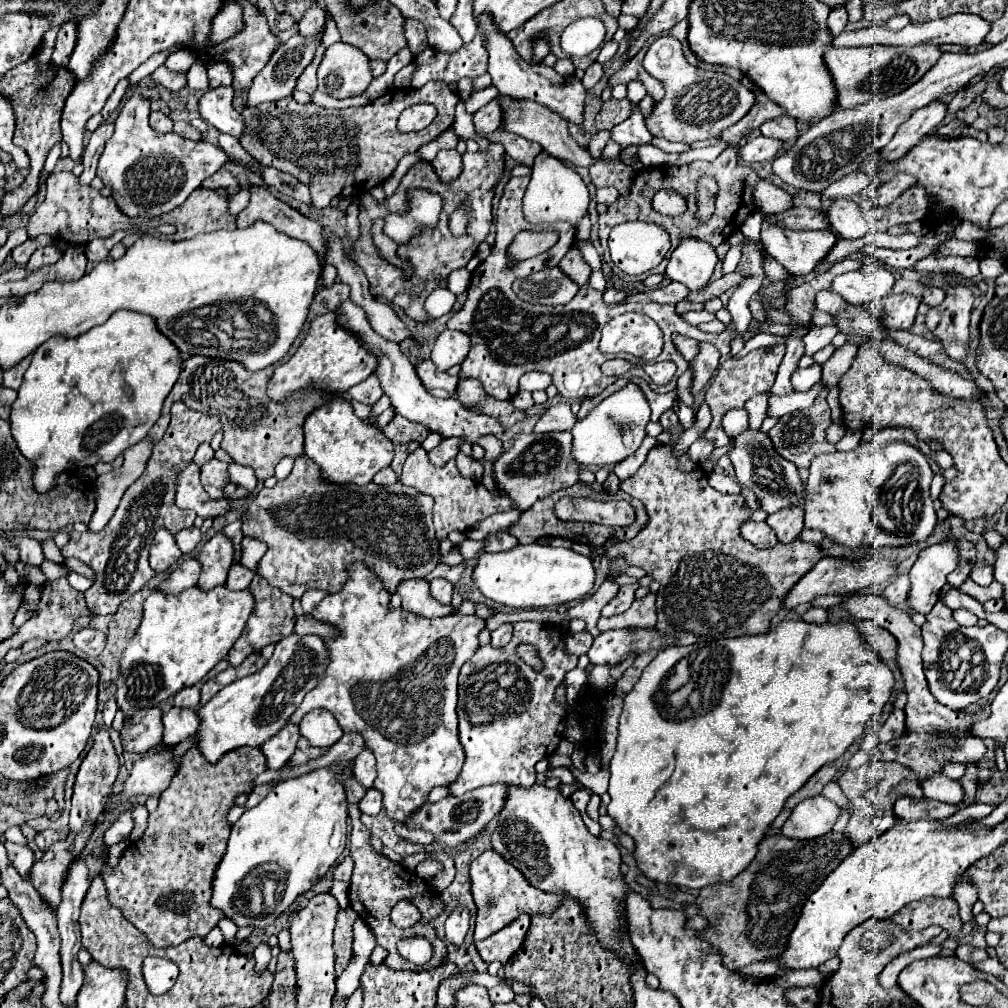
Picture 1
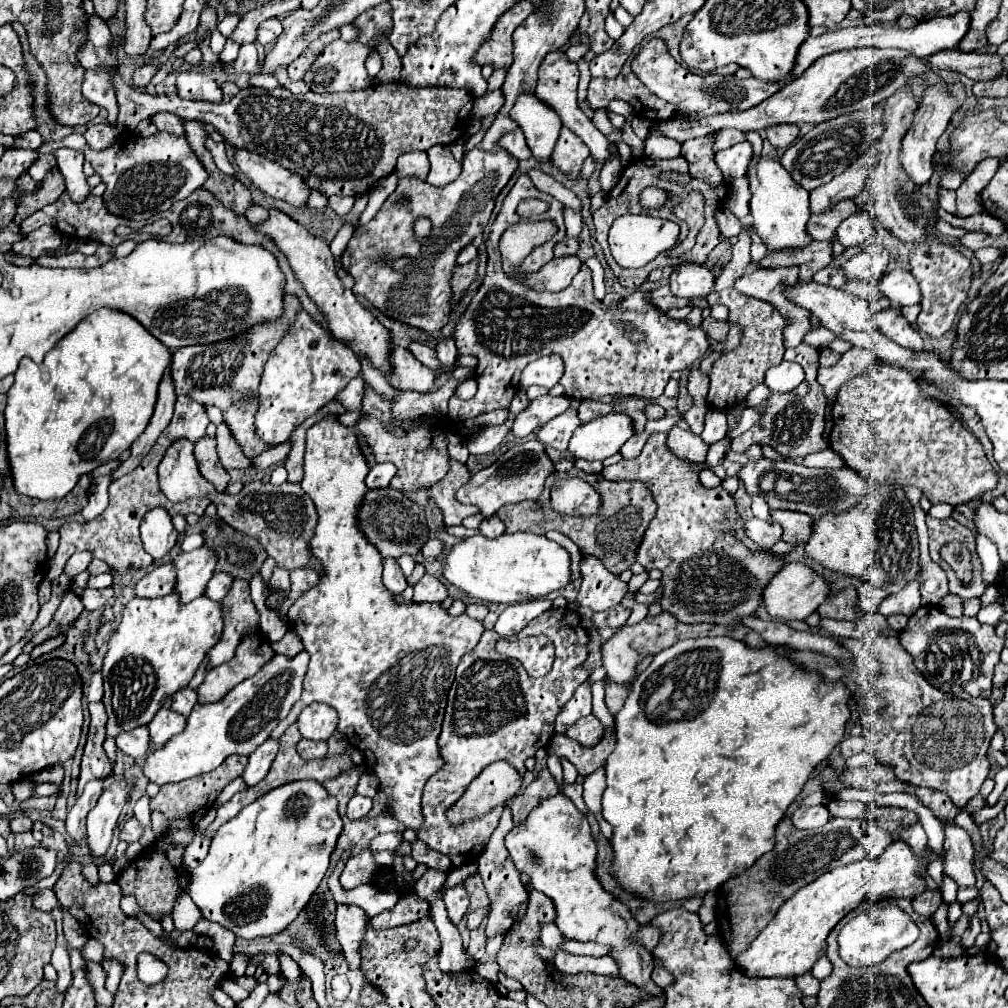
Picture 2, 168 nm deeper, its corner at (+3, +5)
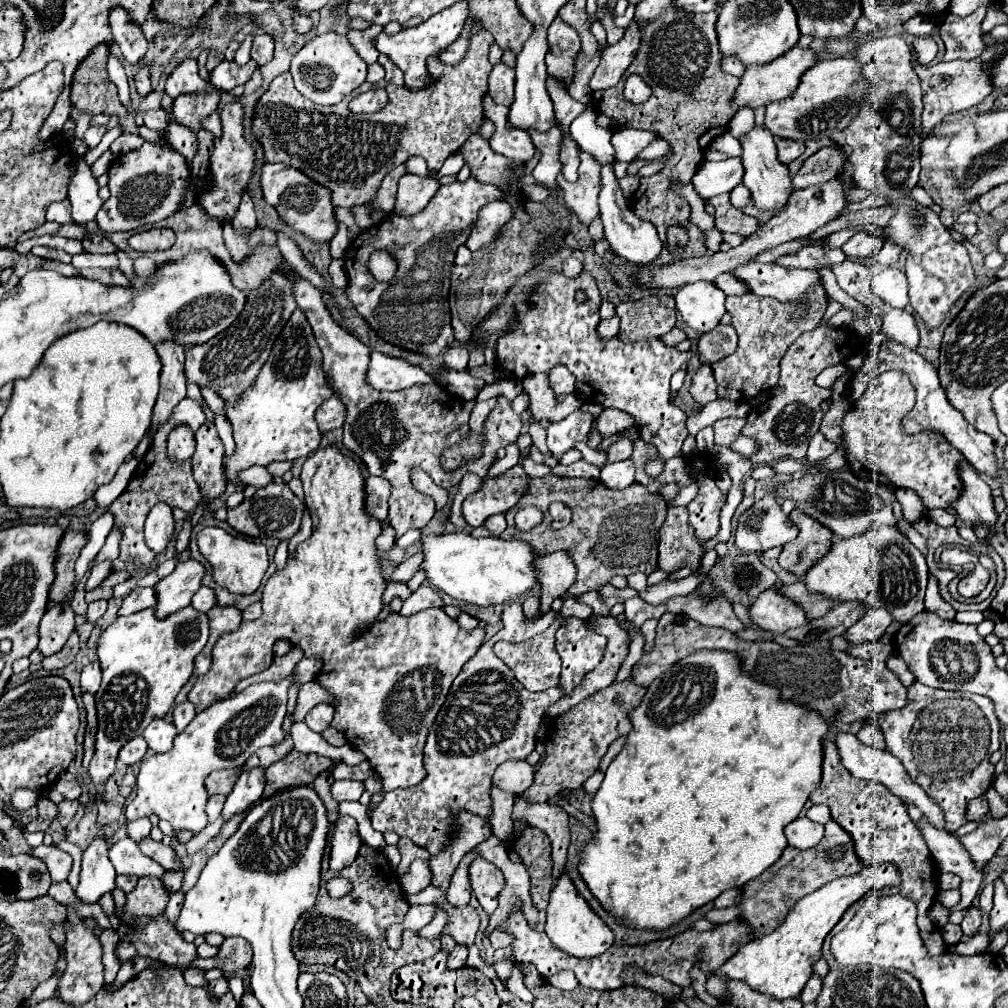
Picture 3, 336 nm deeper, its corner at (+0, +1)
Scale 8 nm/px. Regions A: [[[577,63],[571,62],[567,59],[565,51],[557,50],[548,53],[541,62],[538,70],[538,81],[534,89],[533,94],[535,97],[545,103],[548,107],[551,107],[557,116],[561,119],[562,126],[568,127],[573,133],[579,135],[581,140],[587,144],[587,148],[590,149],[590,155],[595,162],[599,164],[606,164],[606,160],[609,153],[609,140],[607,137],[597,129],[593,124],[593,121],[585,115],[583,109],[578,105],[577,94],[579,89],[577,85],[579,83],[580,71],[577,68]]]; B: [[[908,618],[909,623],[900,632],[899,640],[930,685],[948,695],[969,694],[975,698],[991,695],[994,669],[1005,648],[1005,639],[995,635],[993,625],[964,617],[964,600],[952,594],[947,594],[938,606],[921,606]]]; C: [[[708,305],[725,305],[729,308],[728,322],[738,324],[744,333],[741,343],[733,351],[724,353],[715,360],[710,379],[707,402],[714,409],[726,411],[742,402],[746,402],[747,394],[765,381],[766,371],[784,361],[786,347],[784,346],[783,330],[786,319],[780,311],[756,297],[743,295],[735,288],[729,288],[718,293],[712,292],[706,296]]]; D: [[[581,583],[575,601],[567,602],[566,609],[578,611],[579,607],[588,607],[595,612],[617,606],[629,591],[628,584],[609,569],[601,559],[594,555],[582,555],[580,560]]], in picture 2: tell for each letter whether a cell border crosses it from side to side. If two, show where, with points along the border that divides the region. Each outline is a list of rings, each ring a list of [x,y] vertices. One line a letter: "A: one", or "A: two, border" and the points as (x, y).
A: one
B: two, border (937, 606), (951, 617), (963, 616)
C: one
D: one

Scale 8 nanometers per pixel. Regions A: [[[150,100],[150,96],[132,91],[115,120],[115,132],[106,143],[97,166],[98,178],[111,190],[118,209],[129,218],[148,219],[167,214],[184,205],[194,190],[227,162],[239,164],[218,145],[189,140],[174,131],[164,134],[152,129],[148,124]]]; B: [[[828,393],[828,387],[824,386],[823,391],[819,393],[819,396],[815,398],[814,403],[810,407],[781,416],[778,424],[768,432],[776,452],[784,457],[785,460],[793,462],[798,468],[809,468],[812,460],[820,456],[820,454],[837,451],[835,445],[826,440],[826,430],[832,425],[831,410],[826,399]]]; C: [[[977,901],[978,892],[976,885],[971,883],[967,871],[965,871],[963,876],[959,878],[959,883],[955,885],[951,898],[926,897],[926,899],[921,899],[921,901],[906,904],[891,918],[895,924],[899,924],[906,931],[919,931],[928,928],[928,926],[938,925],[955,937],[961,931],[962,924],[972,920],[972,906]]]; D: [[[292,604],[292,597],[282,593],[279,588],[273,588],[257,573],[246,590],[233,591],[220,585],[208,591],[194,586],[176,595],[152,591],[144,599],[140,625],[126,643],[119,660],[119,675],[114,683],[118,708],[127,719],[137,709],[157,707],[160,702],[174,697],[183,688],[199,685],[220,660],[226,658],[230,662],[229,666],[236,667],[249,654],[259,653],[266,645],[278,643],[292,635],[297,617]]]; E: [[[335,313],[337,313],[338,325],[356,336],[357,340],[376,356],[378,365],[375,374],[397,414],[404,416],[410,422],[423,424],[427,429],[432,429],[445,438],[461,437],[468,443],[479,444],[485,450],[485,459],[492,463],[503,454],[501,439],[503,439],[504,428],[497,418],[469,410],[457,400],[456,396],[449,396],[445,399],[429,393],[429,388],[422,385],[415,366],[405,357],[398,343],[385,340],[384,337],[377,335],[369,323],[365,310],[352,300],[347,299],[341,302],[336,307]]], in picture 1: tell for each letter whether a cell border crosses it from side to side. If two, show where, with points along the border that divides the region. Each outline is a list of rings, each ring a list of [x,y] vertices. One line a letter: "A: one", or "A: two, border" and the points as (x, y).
A: one
B: one
C: two, border (951, 899), (956, 902), (959, 918), (963, 922)
D: two, border (247, 589), (254, 601), (253, 609), (247, 617), (240, 635), (227, 651), (227, 658)
E: two, border (500, 439), (493, 434), (487, 434), (482, 435), (474, 442)

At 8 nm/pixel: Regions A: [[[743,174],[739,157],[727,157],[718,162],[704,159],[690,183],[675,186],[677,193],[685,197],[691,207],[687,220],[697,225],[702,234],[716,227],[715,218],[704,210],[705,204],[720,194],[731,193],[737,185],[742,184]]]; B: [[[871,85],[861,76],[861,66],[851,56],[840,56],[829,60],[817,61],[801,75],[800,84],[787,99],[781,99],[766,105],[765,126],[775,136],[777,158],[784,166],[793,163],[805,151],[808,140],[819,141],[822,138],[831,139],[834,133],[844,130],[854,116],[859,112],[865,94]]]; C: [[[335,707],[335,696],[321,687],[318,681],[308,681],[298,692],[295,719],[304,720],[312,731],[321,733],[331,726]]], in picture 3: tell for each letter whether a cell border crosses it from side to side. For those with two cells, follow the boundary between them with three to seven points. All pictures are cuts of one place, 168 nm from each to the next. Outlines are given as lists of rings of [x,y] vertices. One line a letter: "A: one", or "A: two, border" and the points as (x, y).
A: two, border (691, 182), (692, 189), (704, 204)
B: two, border (775, 138), (791, 138), (800, 140), (804, 144)
C: two, border (334, 707), (326, 701), (321, 701), (304, 716), (304, 719)

